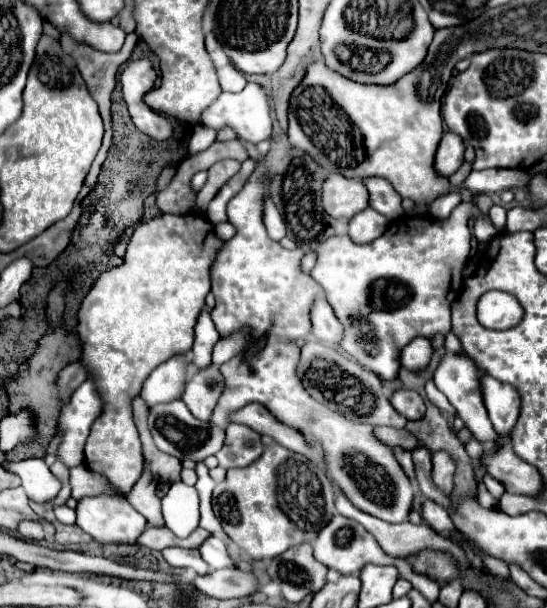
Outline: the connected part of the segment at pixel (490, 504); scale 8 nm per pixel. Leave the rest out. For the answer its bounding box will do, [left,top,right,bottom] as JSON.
[477,482,499,509]

